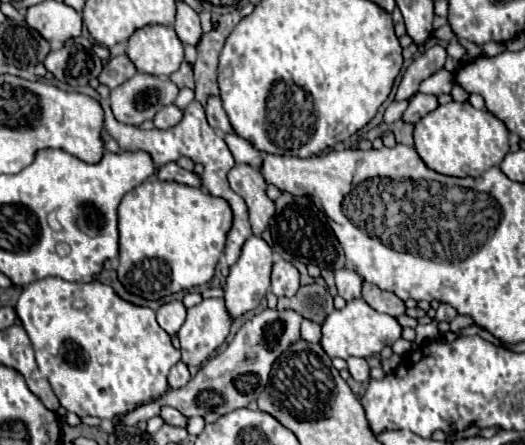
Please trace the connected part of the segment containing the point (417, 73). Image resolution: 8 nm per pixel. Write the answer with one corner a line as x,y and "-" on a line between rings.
442,46
426,48
406,70
406,74
398,86
398,92
396,92
396,100
412,98
418,92
418,86
422,80
430,78
432,74
436,74
438,70
444,68
446,58
448,58
448,54

